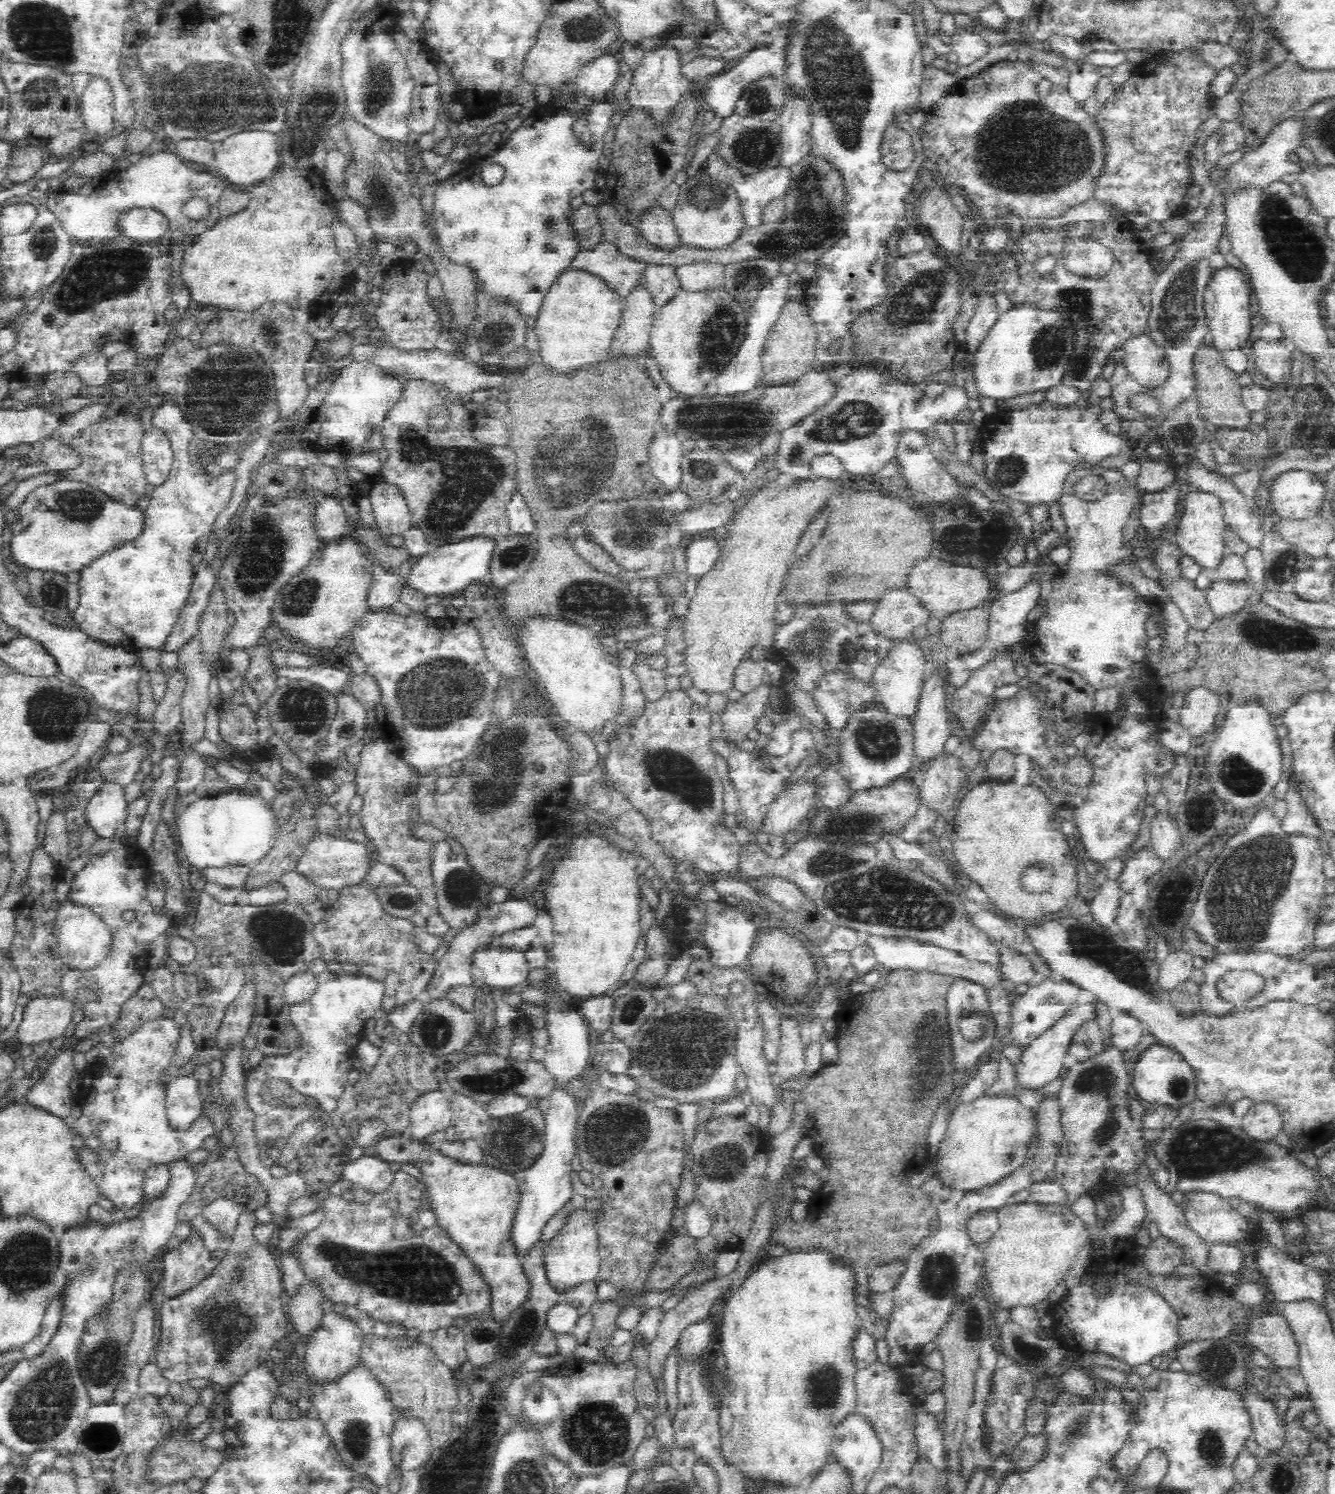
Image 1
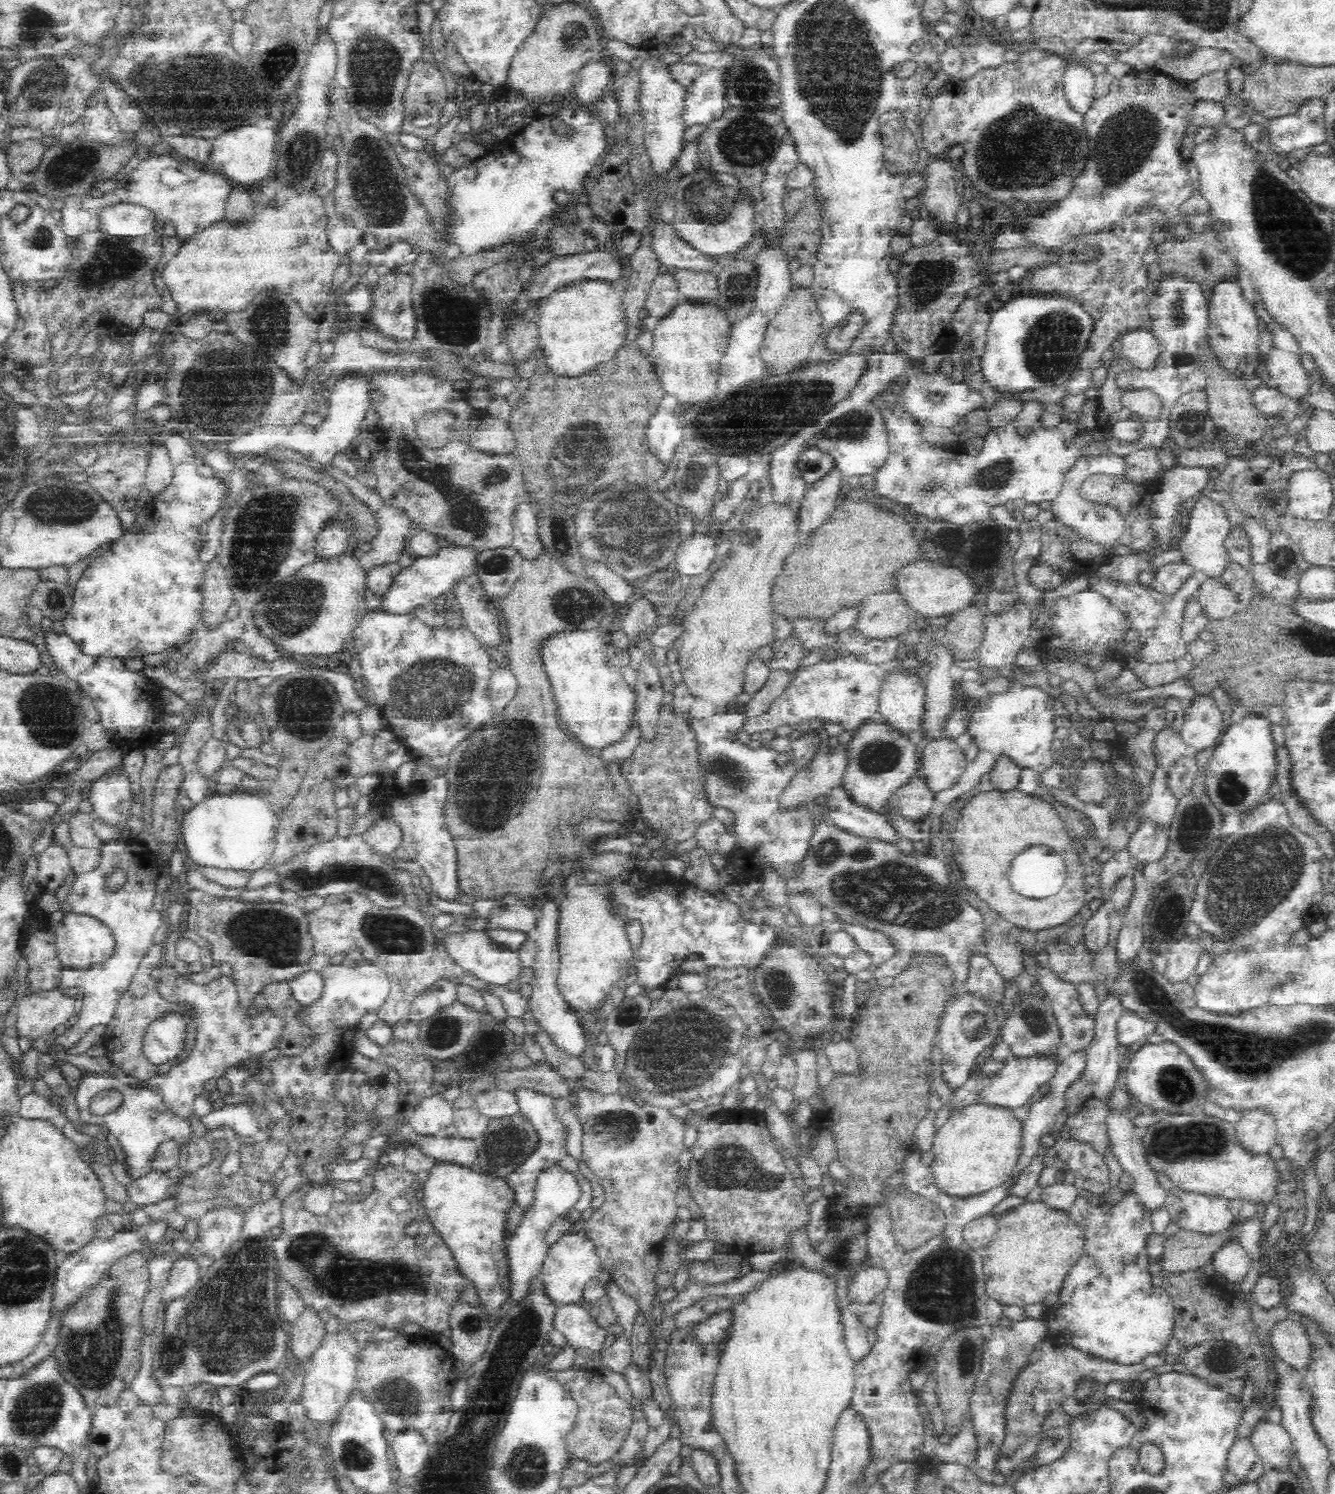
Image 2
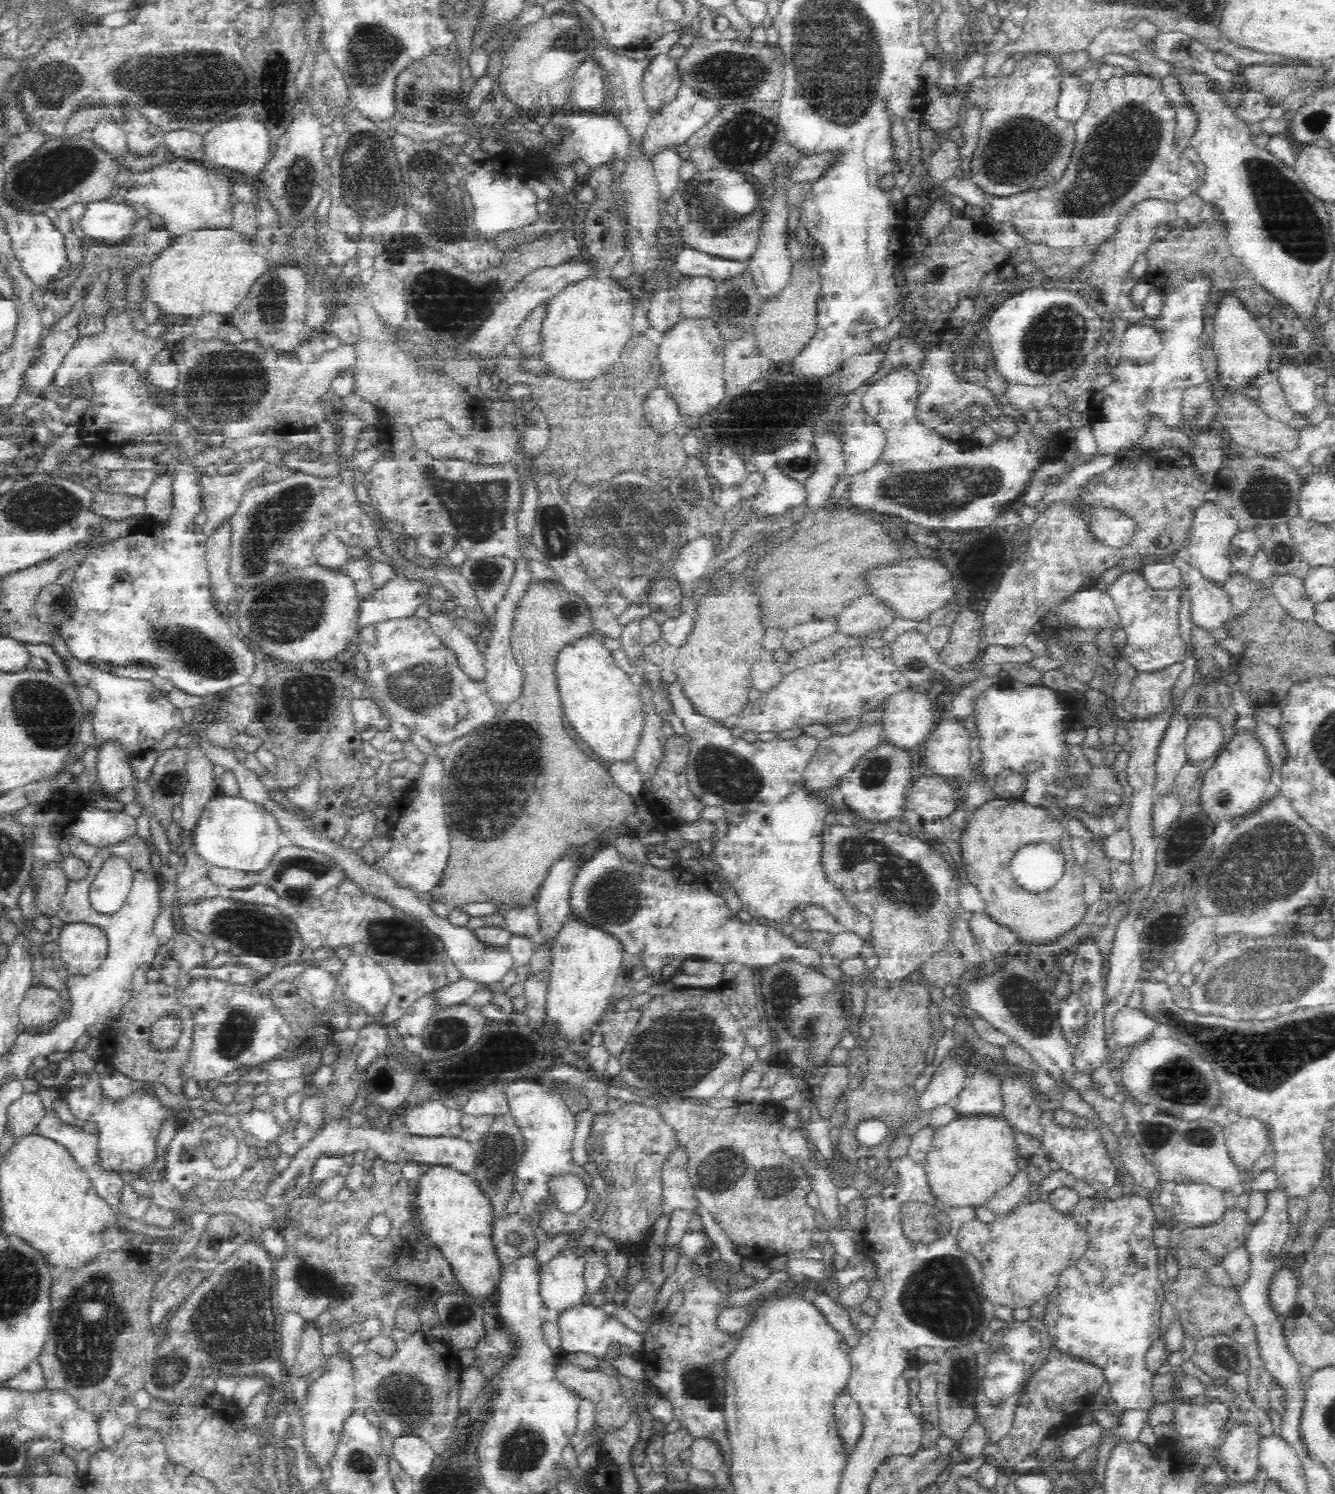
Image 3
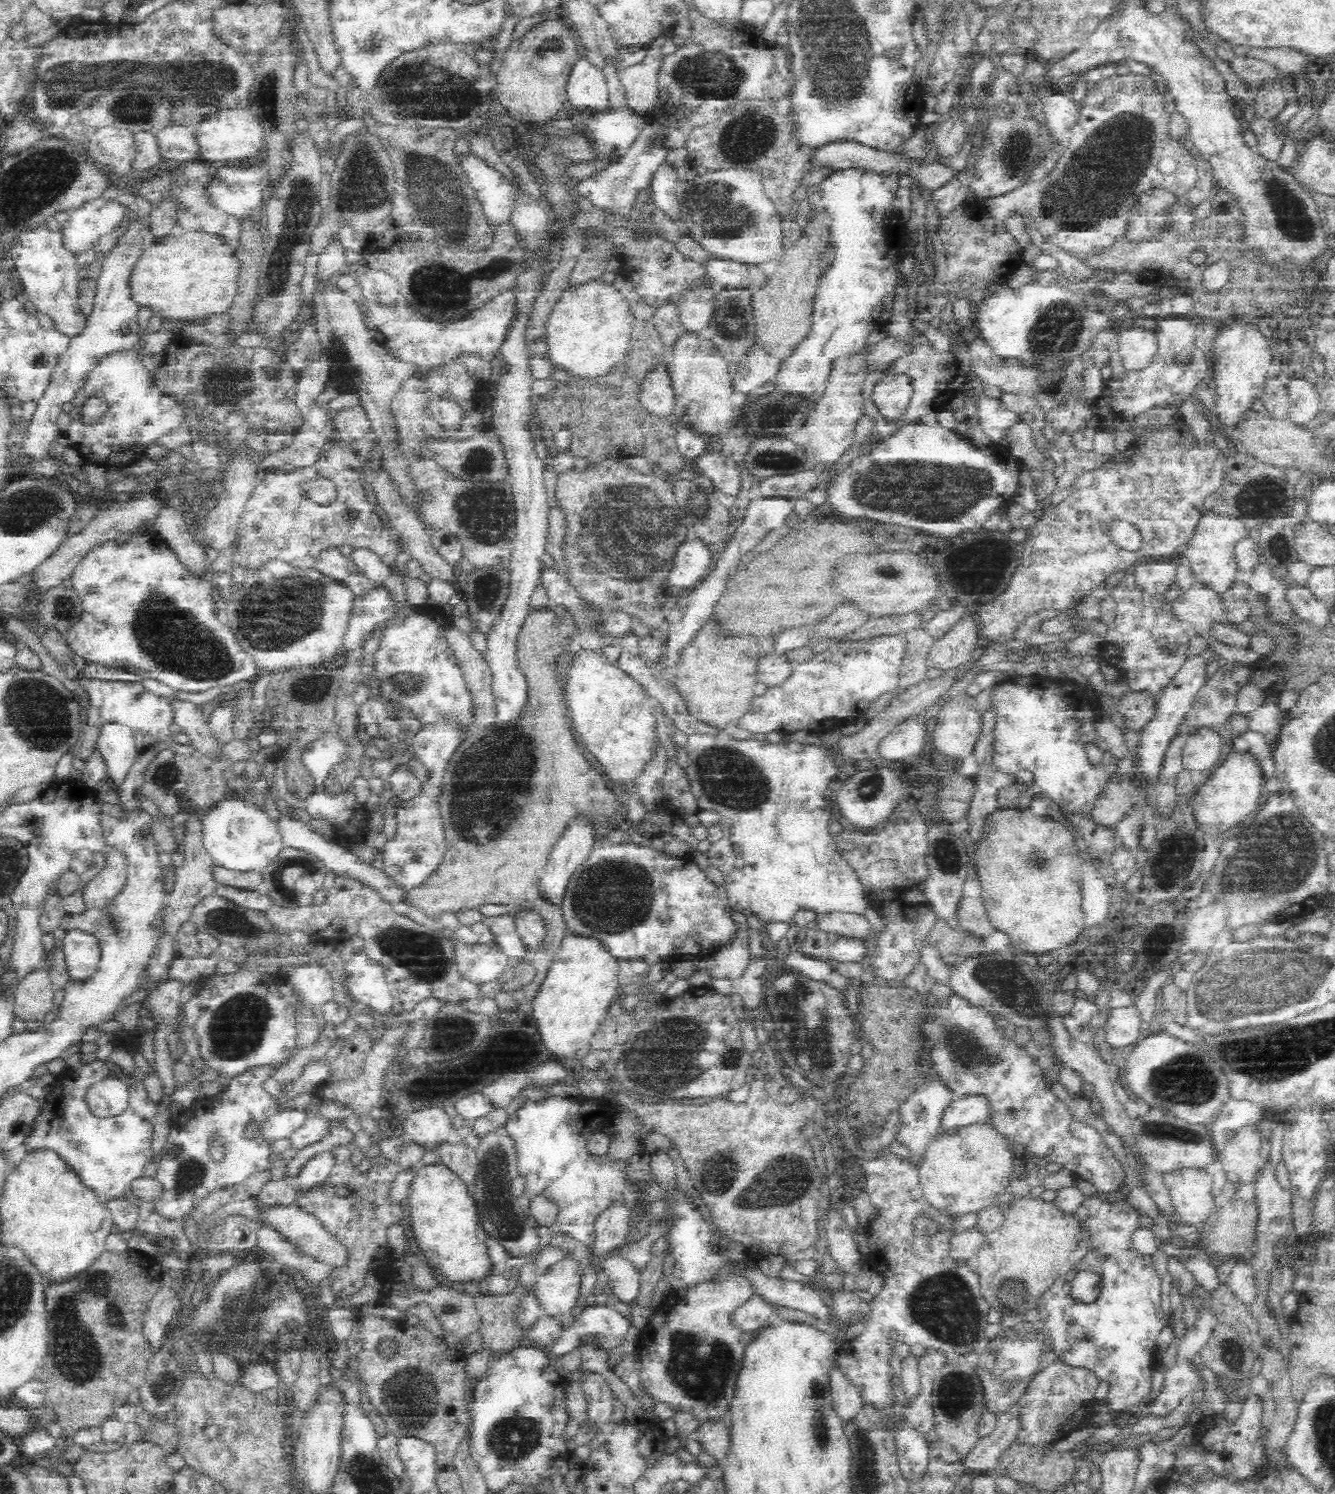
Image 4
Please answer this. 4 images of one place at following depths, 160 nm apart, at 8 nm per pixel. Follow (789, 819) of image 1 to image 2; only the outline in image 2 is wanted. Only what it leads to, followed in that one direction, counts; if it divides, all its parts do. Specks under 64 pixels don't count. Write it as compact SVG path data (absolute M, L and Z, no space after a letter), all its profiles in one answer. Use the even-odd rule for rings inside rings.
M837 737L820 742L816 754L791 783L780 798L784 807L805 806L818 796L827 795L832 788L841 786L841 779L848 766L848 743L843 744Z

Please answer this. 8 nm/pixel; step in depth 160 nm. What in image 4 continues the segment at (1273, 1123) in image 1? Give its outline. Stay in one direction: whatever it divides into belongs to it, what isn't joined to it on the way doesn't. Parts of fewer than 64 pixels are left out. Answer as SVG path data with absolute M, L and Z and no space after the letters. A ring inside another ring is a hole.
M1257 1126L1242 1128L1232 1133L1220 1154L1226 1179L1248 1184L1256 1180L1258 1170L1266 1161L1266 1146L1260 1140Z

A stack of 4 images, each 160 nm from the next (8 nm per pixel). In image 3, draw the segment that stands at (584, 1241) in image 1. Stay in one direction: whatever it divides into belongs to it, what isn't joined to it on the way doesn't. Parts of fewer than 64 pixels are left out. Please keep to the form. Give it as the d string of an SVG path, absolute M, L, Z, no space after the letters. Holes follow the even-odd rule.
M571 1244L562 1251L557 1251L556 1256L539 1268L539 1291L546 1310L556 1310L563 1313L582 1304L585 1289L585 1260L582 1250L576 1250Z

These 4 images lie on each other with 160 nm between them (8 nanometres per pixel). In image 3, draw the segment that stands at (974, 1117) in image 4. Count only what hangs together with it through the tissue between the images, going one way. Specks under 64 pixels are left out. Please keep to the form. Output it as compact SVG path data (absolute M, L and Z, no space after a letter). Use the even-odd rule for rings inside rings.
M976 1071L975 1075L968 1078L956 1099L955 1119L994 1117L1003 1108L1000 1081L984 1071Z

